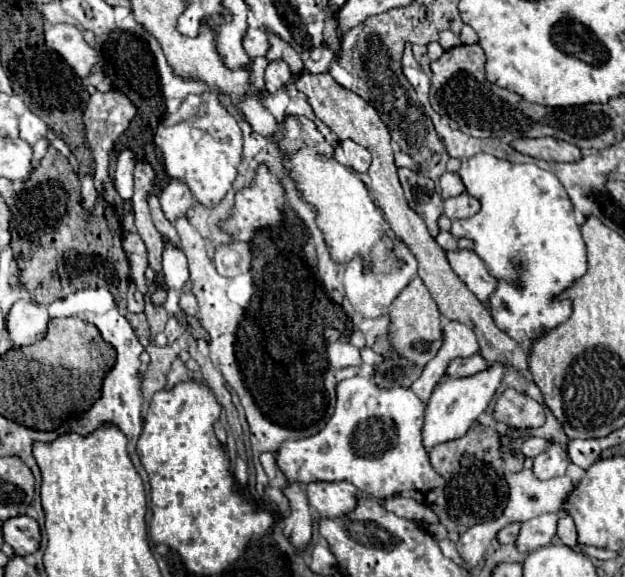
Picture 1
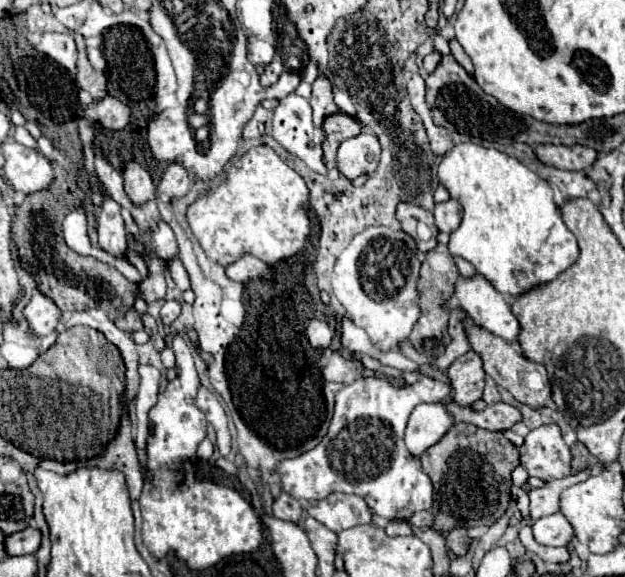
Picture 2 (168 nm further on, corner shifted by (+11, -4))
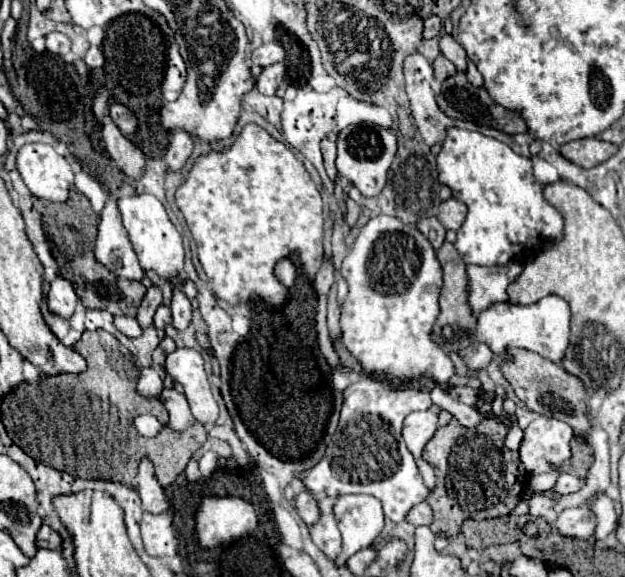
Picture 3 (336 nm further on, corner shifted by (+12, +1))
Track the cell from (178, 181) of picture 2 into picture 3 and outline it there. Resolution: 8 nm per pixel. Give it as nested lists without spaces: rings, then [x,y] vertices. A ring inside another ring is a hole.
[[[176,130],[176,134],[172,134],[168,152],[164,156],[168,170],[172,170],[172,172],[182,170],[192,154],[192,148],[194,148],[194,140],[184,130]]]

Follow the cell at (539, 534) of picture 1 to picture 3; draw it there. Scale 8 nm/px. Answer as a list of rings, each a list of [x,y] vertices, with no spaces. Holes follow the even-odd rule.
[[[568,508],[558,514],[554,530],[562,536],[588,540],[594,534],[596,520],[592,518],[592,512],[588,508]]]

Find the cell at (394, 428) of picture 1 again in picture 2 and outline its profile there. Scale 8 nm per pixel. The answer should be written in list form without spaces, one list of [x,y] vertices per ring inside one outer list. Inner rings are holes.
[[[361,377],[345,385],[335,397],[335,415],[325,439],[297,459],[285,459],[277,465],[283,491],[295,499],[319,501],[341,491],[367,501],[375,515],[391,521],[407,521],[413,513],[431,509],[433,485],[423,473],[405,443],[403,431],[411,411],[423,401],[439,401],[451,391],[449,385],[435,379],[419,379],[415,385],[395,387],[383,377]]]

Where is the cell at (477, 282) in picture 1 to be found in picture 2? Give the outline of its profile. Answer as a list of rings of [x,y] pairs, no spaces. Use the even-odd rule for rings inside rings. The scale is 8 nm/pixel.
[[[485,277],[459,279],[455,297],[477,327],[483,327],[509,343],[515,343],[521,333],[521,323],[511,313],[511,307]]]

